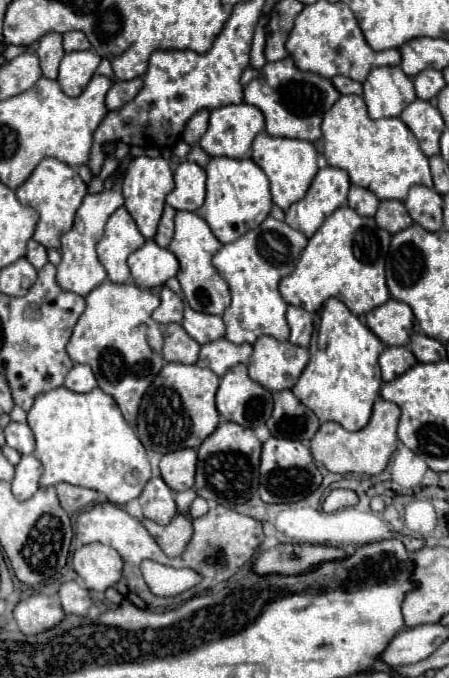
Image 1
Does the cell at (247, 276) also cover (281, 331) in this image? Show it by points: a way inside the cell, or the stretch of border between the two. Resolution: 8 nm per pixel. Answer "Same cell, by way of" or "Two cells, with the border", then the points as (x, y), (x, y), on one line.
Same cell, by way of (265, 289), (278, 311)

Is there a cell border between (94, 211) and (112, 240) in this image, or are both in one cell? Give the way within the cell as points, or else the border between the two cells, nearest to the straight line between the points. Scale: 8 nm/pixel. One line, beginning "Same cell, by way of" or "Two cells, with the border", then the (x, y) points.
Two cells, with the border (107, 279), (107, 272), (99, 261), (96, 246), (104, 235), (108, 218), (124, 205)

